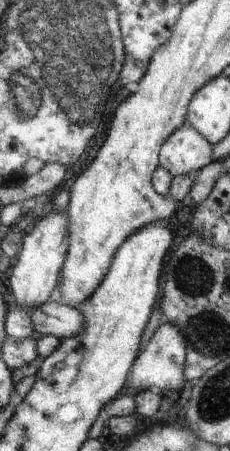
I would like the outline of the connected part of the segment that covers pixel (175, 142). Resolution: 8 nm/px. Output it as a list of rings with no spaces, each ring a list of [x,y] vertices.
[[[188,122],[167,140],[160,153],[160,167],[173,177],[199,172],[211,163],[213,146]]]

